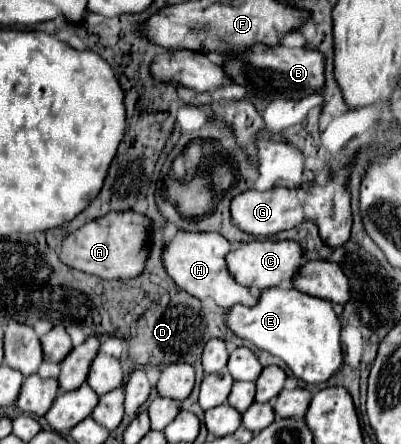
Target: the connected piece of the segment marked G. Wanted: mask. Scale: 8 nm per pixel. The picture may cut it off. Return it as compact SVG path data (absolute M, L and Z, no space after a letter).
M343 167L335 171L333 175L329 175L325 185L311 181L309 187L295 187L295 189L287 189L287 187L273 187L269 191L249 189L233 199L231 217L239 225L241 231L255 235L255 237L275 235L279 231L293 229L301 221L313 221L323 241L329 247L339 247L341 243L347 243L351 225L353 225L351 193L347 189L349 173L351 173L351 167Z

